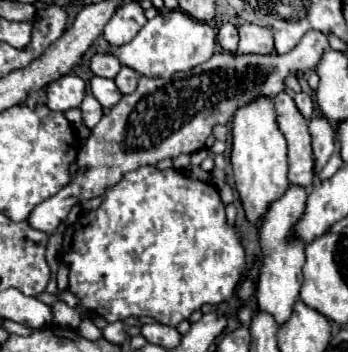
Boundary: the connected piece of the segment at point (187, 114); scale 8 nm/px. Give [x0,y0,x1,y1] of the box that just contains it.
[28,30,328,234]

